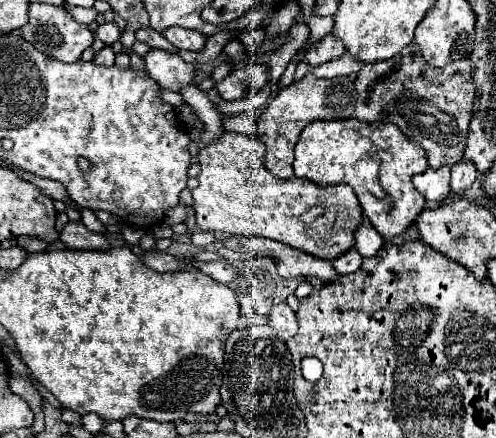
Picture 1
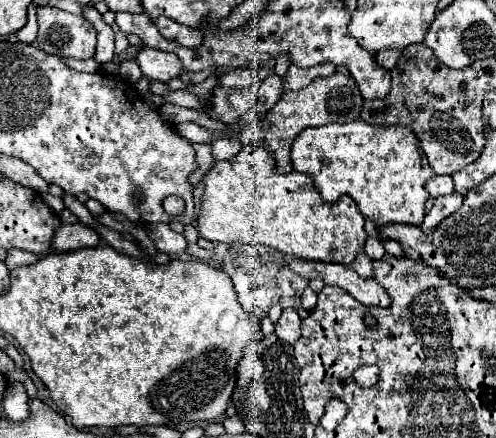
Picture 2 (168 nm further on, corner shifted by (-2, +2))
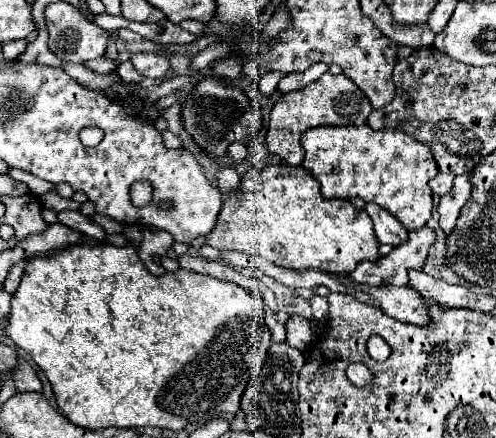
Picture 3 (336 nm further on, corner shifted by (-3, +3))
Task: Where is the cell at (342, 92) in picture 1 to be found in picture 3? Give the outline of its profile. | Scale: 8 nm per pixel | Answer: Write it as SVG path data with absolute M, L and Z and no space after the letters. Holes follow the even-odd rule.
M325 73L317 81L309 83L307 87L299 91L285 93L271 109L271 121L269 121L269 131L265 135L265 143L269 151L277 157L281 157L287 165L297 167L301 165L305 151L301 147L301 135L307 129L319 127L319 125L365 125L367 117L371 113L371 103L363 95L363 91L345 75L331 75Z

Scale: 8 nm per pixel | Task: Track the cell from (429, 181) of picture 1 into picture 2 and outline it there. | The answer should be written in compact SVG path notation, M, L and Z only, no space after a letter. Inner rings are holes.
M434 176L424 184L424 188L432 198L438 198L442 194L454 192L454 182L452 182L452 176Z

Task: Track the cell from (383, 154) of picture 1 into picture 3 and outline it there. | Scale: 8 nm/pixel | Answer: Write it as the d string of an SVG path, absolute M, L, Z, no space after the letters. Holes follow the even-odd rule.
M367 123L363 127L319 126L313 127L313 131L307 131L305 139L301 139L301 145L305 147L305 161L301 163L301 167L305 167L321 183L321 193L325 195L325 199L359 197L367 203L377 203L391 211L407 231L417 231L429 221L433 195L427 183L439 171L431 149L411 135L405 135L403 131L373 131Z

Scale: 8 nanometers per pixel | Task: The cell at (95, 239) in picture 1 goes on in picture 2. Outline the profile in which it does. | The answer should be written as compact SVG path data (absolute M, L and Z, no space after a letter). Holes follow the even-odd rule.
M82 222L62 224L56 230L56 236L52 238L52 250L54 252L68 252L68 250L90 248L90 246L98 246L98 244L100 244L98 232L84 226Z

